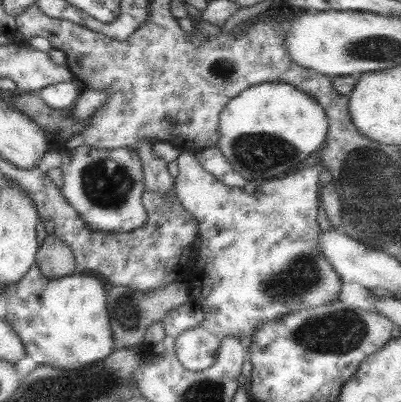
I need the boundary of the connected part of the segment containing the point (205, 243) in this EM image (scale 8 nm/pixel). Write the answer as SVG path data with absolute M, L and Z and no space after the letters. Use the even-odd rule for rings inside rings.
M190 151L179 153L178 176L174 181L174 194L192 218L198 223L200 247L198 261L194 267L194 279L190 281L190 297L198 299L205 313L200 325L181 333L175 341L175 352L180 363L190 371L202 371L210 367L219 354L225 337L237 337L250 343L259 325L294 313L299 309L316 309L330 305L342 292L341 277L318 248L318 238L323 232L318 225L319 193L322 184L320 174L324 166L299 167L283 179L268 181L256 188L252 195L242 188L230 188L214 175L206 172L195 154Z

